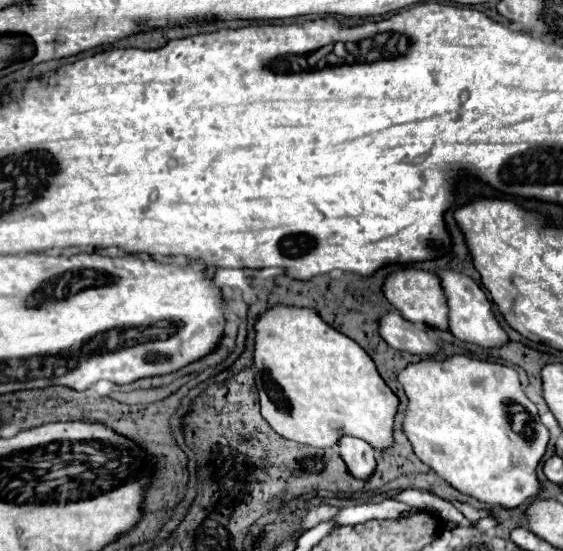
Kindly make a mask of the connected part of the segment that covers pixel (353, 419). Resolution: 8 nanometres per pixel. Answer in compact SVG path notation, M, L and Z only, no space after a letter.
M276 305L270 311L266 311L258 321L256 321L256 349L254 349L254 367L256 367L256 387L260 393L260 405L262 405L262 417L268 421L268 425L282 435L284 439L302 443L302 445L310 445L316 449L330 449L334 445L340 443L342 437L352 435L358 437L366 443L370 443L372 449L376 451L386 451L394 445L394 419L396 419L396 411L398 411L398 397L392 393L392 389L384 383L384 379L380 377L380 373L376 371L376 365L372 363L370 355L366 355L366 351L354 343L352 339L340 335L336 329L326 327L326 323L320 319L320 315L316 315L312 309L298 309L298 307L284 307L284 305Z

